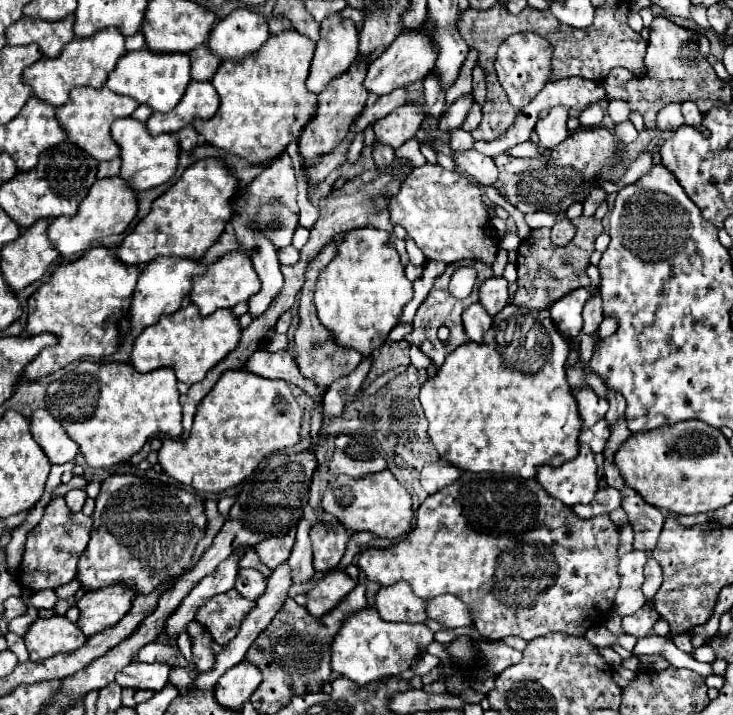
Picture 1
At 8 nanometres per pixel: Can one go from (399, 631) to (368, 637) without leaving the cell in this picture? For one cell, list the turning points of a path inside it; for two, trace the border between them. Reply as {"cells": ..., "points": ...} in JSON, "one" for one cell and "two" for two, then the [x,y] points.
{"cells":"one","points":[[373,629]]}

